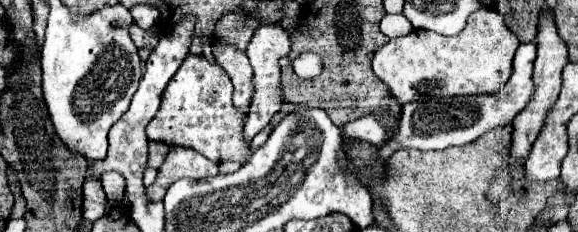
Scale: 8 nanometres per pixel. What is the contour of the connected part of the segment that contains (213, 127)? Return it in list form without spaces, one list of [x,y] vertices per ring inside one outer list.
[[[188,55],[162,93],[160,109],[146,127],[148,139],[190,147],[216,163],[226,159],[244,163],[248,145],[242,137],[242,115],[232,105],[232,91],[232,81],[220,65]]]

